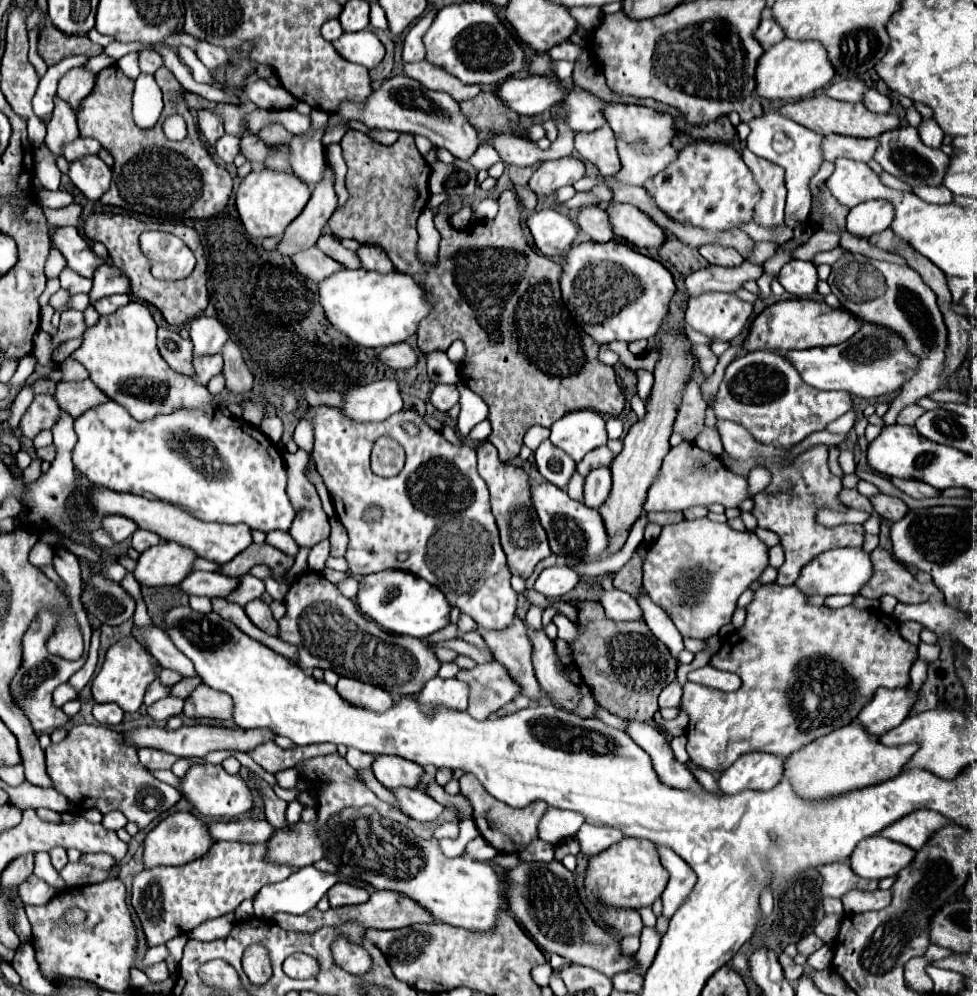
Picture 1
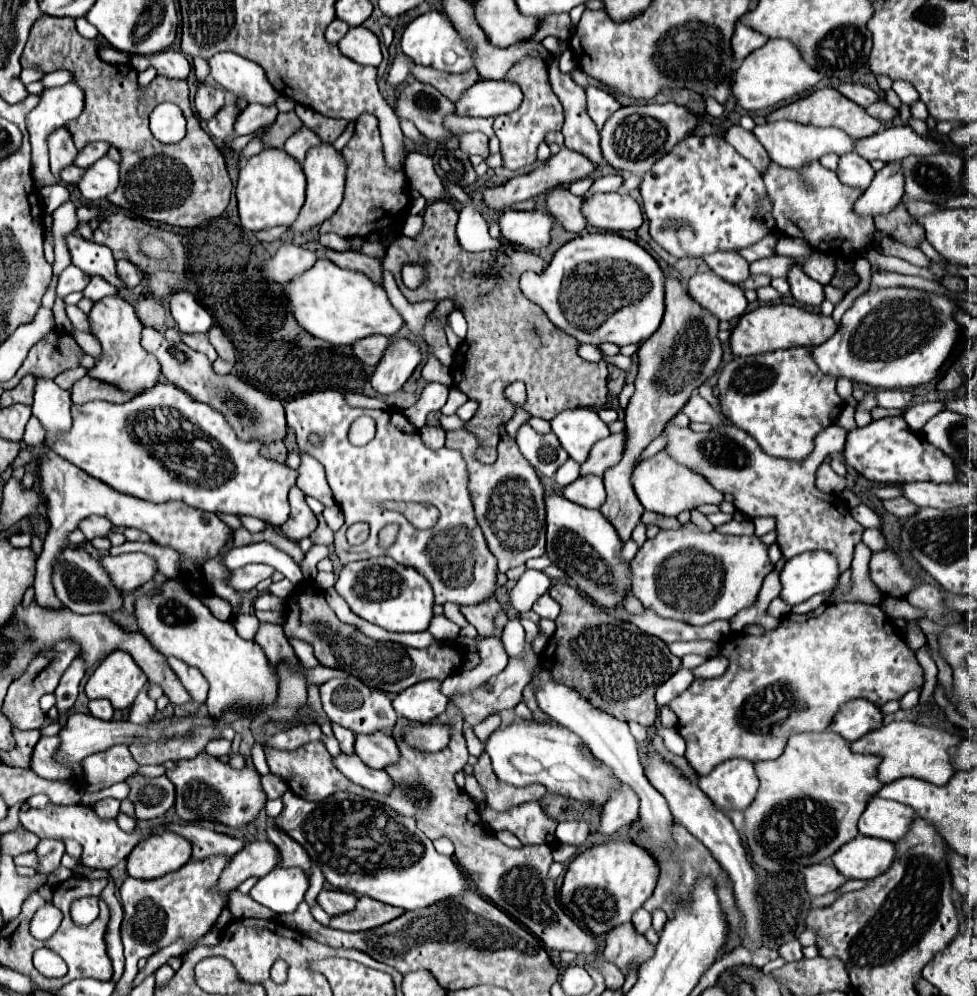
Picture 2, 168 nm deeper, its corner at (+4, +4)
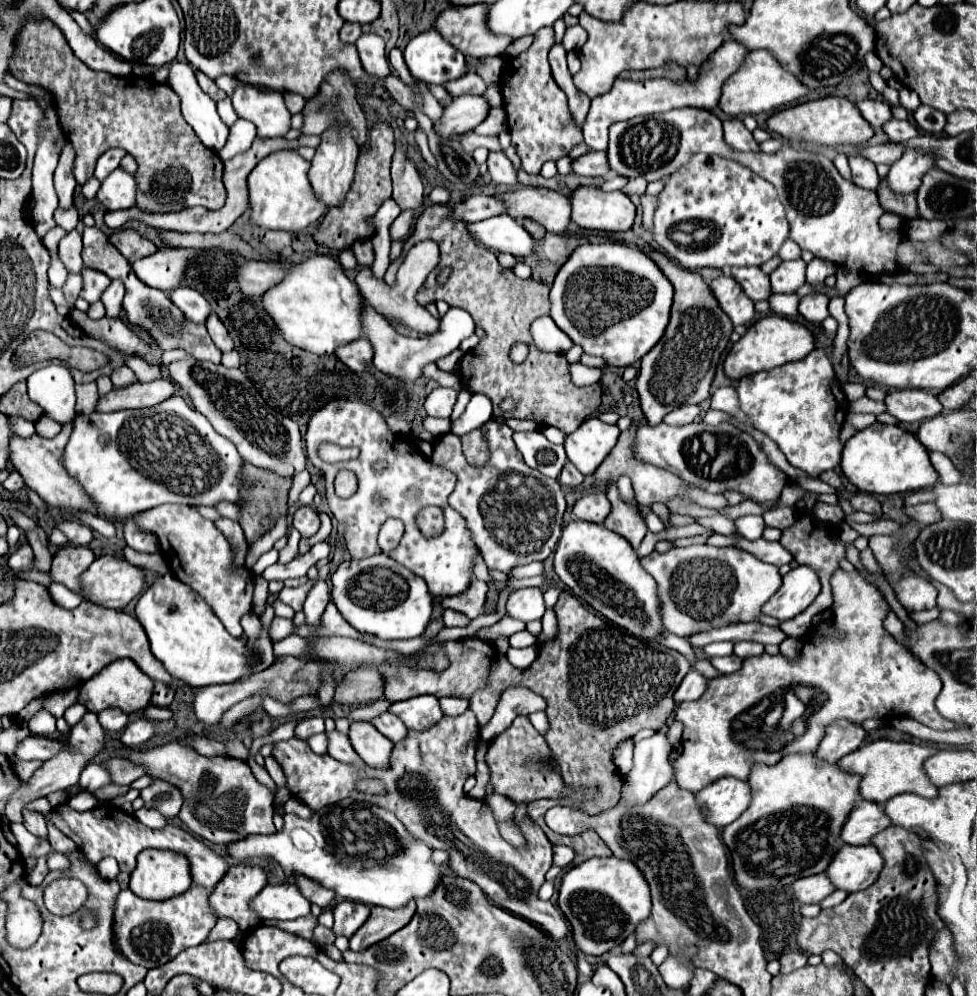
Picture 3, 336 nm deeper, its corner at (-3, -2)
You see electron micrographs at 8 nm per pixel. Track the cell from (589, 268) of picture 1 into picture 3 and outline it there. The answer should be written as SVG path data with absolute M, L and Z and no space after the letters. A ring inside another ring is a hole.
M585 242L573 250L569 260L557 272L549 298L551 318L575 344L583 348L585 354L603 358L607 366L625 368L639 362L665 334L669 324L669 310L673 304L673 286L659 270L659 266L641 250L615 242Z

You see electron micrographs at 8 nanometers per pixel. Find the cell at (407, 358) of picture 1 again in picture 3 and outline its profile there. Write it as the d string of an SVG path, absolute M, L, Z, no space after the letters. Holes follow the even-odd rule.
M357 338L345 346L339 346L339 350L335 350L335 356L353 372L365 372L367 370L367 362L371 362L373 358L373 350L371 350L371 342L367 342L367 338Z

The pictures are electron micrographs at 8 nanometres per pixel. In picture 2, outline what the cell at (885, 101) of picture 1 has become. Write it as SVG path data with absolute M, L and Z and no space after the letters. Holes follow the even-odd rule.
M876 100L874 104L870 104L870 106L866 108L866 112L868 112L870 116L878 118L880 122L888 122L888 120L892 120L892 118L896 116L894 108L892 108L890 104L886 104L884 100Z

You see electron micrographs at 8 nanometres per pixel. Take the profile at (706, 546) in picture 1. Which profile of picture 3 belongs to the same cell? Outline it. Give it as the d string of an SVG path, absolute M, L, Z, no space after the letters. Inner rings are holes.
M709 544L671 548L665 554L651 552L641 566L659 586L663 624L677 636L691 636L731 622L755 622L761 606L779 590L779 568L761 562L741 548L715 548Z

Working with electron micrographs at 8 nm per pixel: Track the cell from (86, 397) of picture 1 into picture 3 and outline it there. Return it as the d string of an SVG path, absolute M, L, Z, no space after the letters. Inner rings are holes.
M155 380L155 382L137 382L121 390L111 390L105 398L97 402L99 412L117 412L129 408L151 408L167 398L179 394L179 388L171 380Z

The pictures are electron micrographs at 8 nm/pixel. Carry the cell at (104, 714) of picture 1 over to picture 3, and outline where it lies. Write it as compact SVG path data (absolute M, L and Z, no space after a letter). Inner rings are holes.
M107 708L103 712L99 712L99 722L105 730L113 730L113 732L119 732L127 726L129 722L129 716L125 712L121 712L119 708Z

